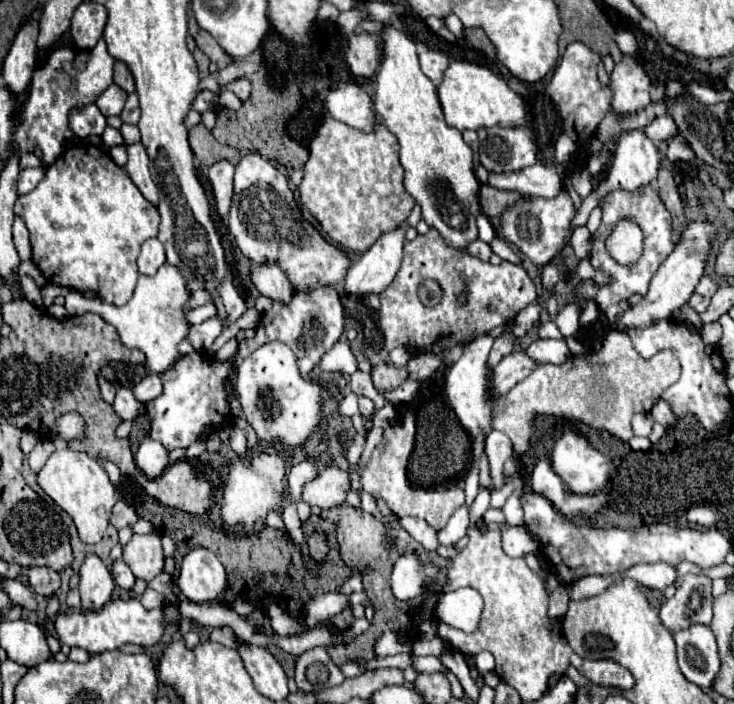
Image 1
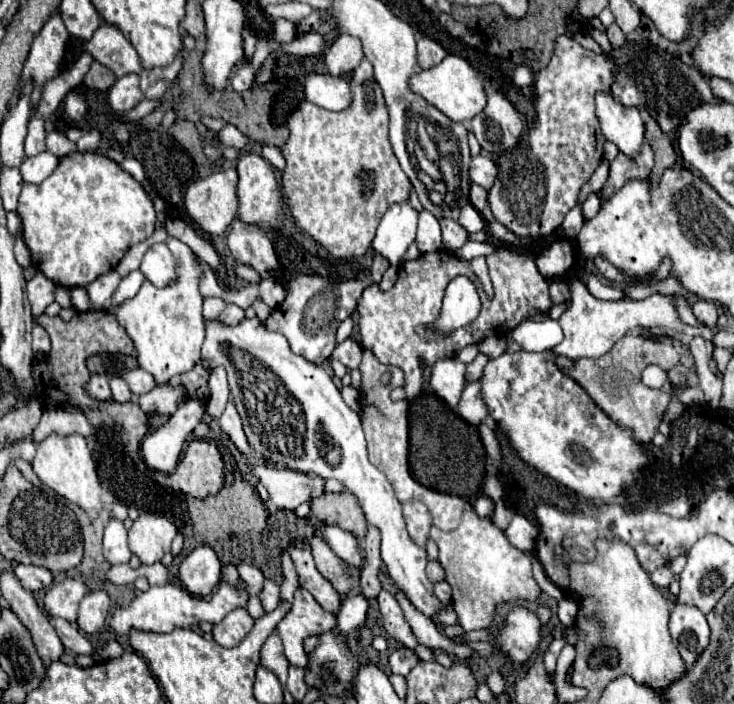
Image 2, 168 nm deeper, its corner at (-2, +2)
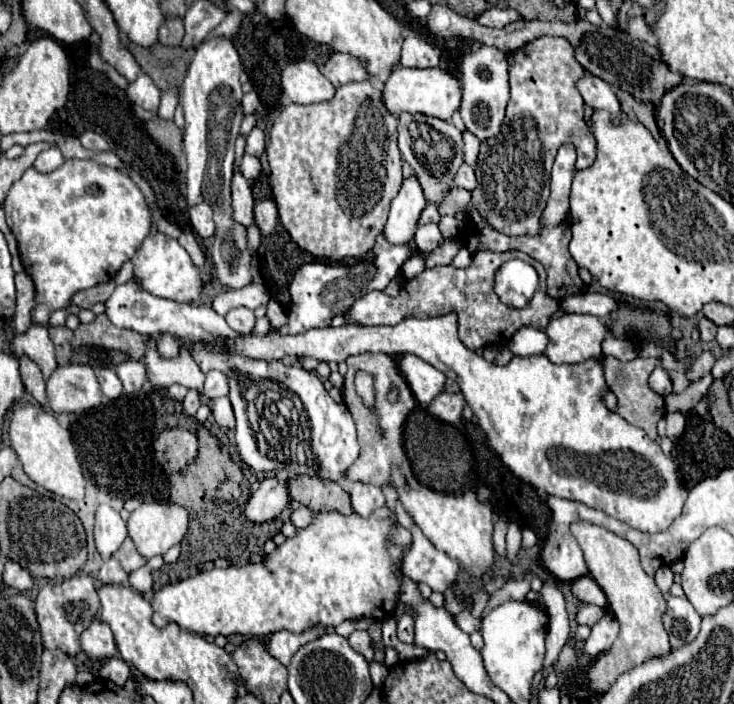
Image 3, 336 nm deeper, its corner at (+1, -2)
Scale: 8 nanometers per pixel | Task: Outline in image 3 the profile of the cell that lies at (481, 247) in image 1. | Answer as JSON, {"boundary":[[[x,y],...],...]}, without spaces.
{"boundary":[[[429,204],[423,212],[421,212],[421,216],[419,216],[419,226],[423,226],[423,224],[429,224],[429,222],[439,222],[439,212],[437,212],[437,206],[435,204]]]}

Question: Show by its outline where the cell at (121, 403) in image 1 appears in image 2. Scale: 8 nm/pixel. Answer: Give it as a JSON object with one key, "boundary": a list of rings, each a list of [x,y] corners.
{"boundary":[[[112,376],[110,378],[110,388],[112,388],[112,398],[116,402],[132,402],[134,396],[132,396],[128,384],[120,376]]]}

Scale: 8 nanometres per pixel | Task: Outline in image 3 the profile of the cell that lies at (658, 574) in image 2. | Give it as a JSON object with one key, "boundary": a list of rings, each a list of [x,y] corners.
{"boundary":[[[669,566],[659,568],[659,570],[655,572],[655,582],[657,582],[657,586],[661,588],[661,592],[667,594],[669,588],[671,588],[671,584],[673,584],[673,572],[671,572],[671,568],[669,568]]]}

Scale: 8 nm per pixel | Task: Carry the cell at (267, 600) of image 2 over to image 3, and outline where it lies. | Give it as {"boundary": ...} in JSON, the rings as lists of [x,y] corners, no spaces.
{"boundary":[[[387,506],[373,510],[369,518],[363,518],[355,512],[349,516],[333,510],[313,512],[313,522],[307,528],[297,528],[293,538],[287,538],[271,554],[265,554],[261,562],[213,568],[209,572],[201,572],[193,578],[161,588],[153,598],[153,622],[163,628],[169,620],[173,620],[183,630],[197,632],[201,636],[267,636],[279,630],[299,634],[315,624],[327,628],[359,618],[373,618],[381,622],[395,614],[403,584],[403,572],[399,568],[403,548],[397,544],[387,546],[393,526],[395,518]]]}

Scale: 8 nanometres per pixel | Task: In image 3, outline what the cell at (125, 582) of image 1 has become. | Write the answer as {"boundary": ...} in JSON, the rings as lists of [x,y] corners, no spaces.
{"boundary":[[[101,504],[95,512],[95,544],[103,560],[111,558],[111,554],[125,540],[127,528],[119,512],[115,512],[109,504]]]}

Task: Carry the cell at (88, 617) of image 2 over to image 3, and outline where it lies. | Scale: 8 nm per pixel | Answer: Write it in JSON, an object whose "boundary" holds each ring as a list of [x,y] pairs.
{"boundary":[[[93,620],[93,624],[81,634],[81,648],[93,662],[103,662],[117,654],[117,644],[111,628],[99,620]]]}

